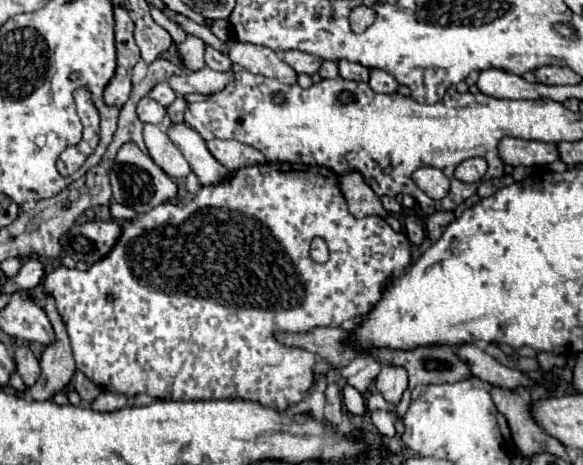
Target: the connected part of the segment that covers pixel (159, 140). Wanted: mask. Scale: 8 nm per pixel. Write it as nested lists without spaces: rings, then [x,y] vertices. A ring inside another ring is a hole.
[[[144,125],[144,143],[152,157],[152,161],[162,167],[162,171],[170,177],[186,177],[190,173],[188,161],[184,161],[180,149],[170,141],[168,133],[160,125]]]

